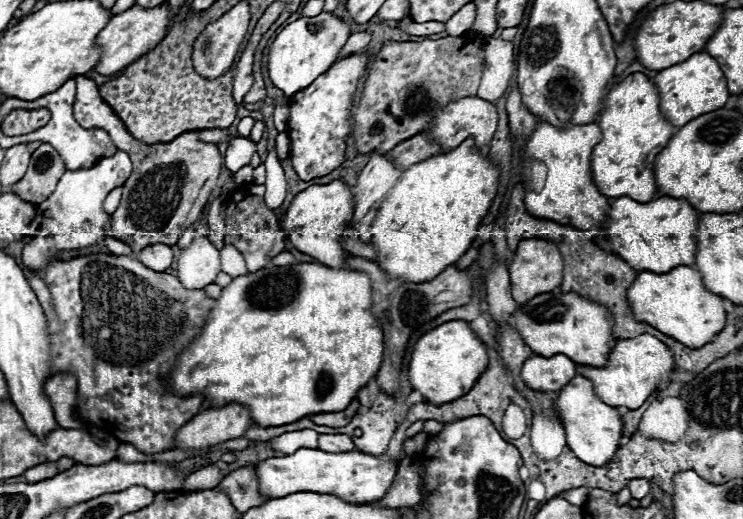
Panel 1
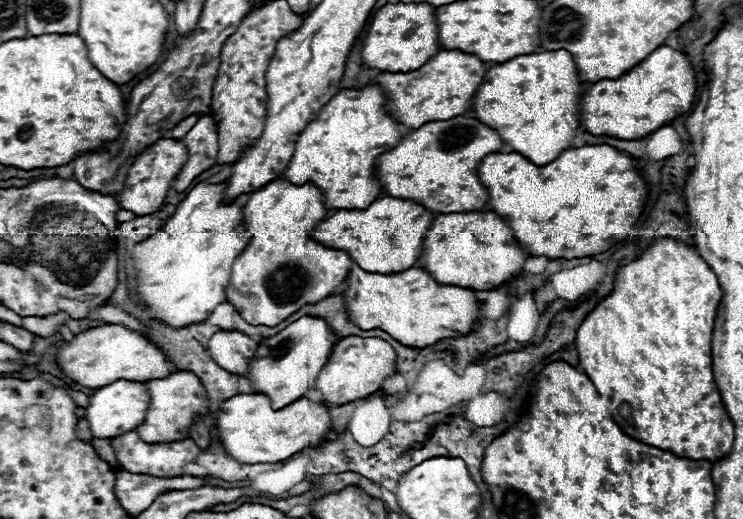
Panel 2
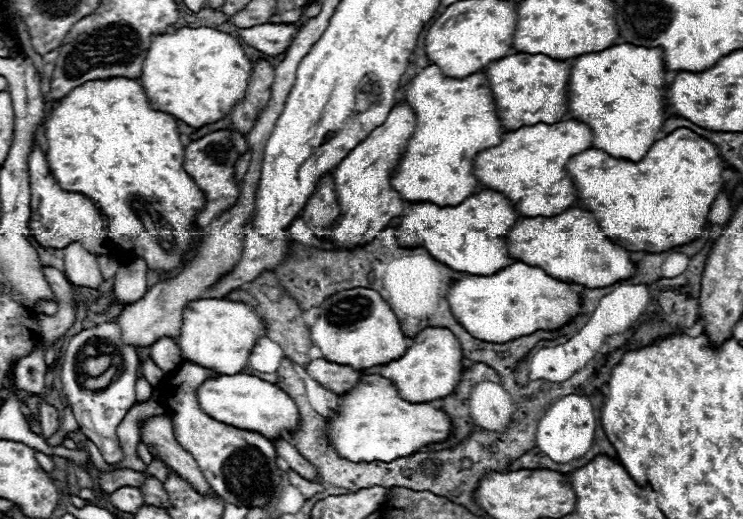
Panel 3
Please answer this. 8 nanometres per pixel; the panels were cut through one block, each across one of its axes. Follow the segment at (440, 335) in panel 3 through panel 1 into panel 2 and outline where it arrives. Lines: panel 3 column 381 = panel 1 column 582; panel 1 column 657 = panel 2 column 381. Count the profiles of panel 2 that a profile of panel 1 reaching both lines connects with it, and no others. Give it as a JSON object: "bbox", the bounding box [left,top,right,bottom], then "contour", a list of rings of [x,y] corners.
{"bbox":[316,336,396,406],"contour":[[[346,336],[336,344],[328,364],[318,374],[316,390],[322,392],[326,402],[342,406],[376,394],[382,388],[384,380],[394,374],[396,374],[396,350],[386,340]]]}

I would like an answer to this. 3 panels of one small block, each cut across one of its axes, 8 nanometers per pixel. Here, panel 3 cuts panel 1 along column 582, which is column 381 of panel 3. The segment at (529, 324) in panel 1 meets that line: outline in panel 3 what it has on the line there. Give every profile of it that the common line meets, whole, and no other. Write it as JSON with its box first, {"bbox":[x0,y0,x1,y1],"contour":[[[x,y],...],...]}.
{"bbox":[310,288,408,370],"contour":[[[352,288],[328,296],[322,302],[322,312],[318,320],[310,326],[310,340],[320,348],[322,358],[354,370],[366,370],[380,366],[382,362],[392,362],[406,352],[408,338],[402,334],[398,318],[390,306],[382,300],[376,290]]]}

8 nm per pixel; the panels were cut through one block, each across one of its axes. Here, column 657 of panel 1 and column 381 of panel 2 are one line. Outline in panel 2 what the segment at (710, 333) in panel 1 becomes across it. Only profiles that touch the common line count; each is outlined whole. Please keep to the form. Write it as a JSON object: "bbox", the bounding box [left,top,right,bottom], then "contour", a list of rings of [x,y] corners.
{"bbox":[342,266,480,346],"contour":[[[358,266],[350,268],[350,274],[342,288],[350,318],[362,330],[380,328],[404,346],[430,346],[444,338],[462,338],[472,332],[480,320],[480,300],[474,290],[460,286],[442,286],[430,272],[422,268],[408,268],[394,274],[364,272]]]}

